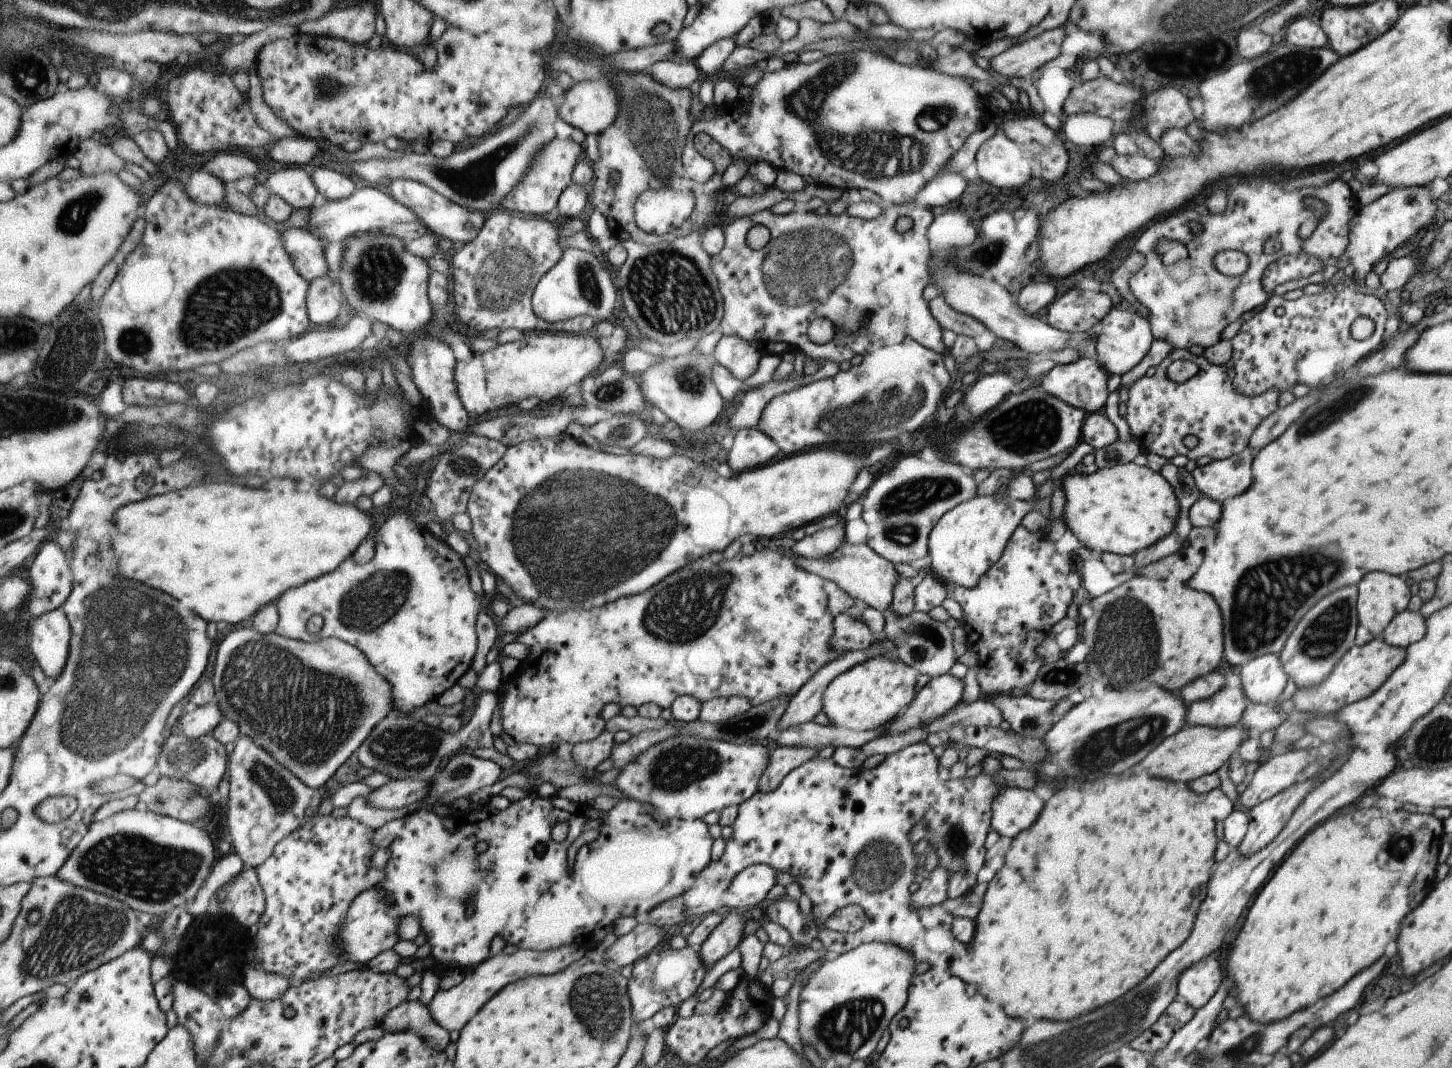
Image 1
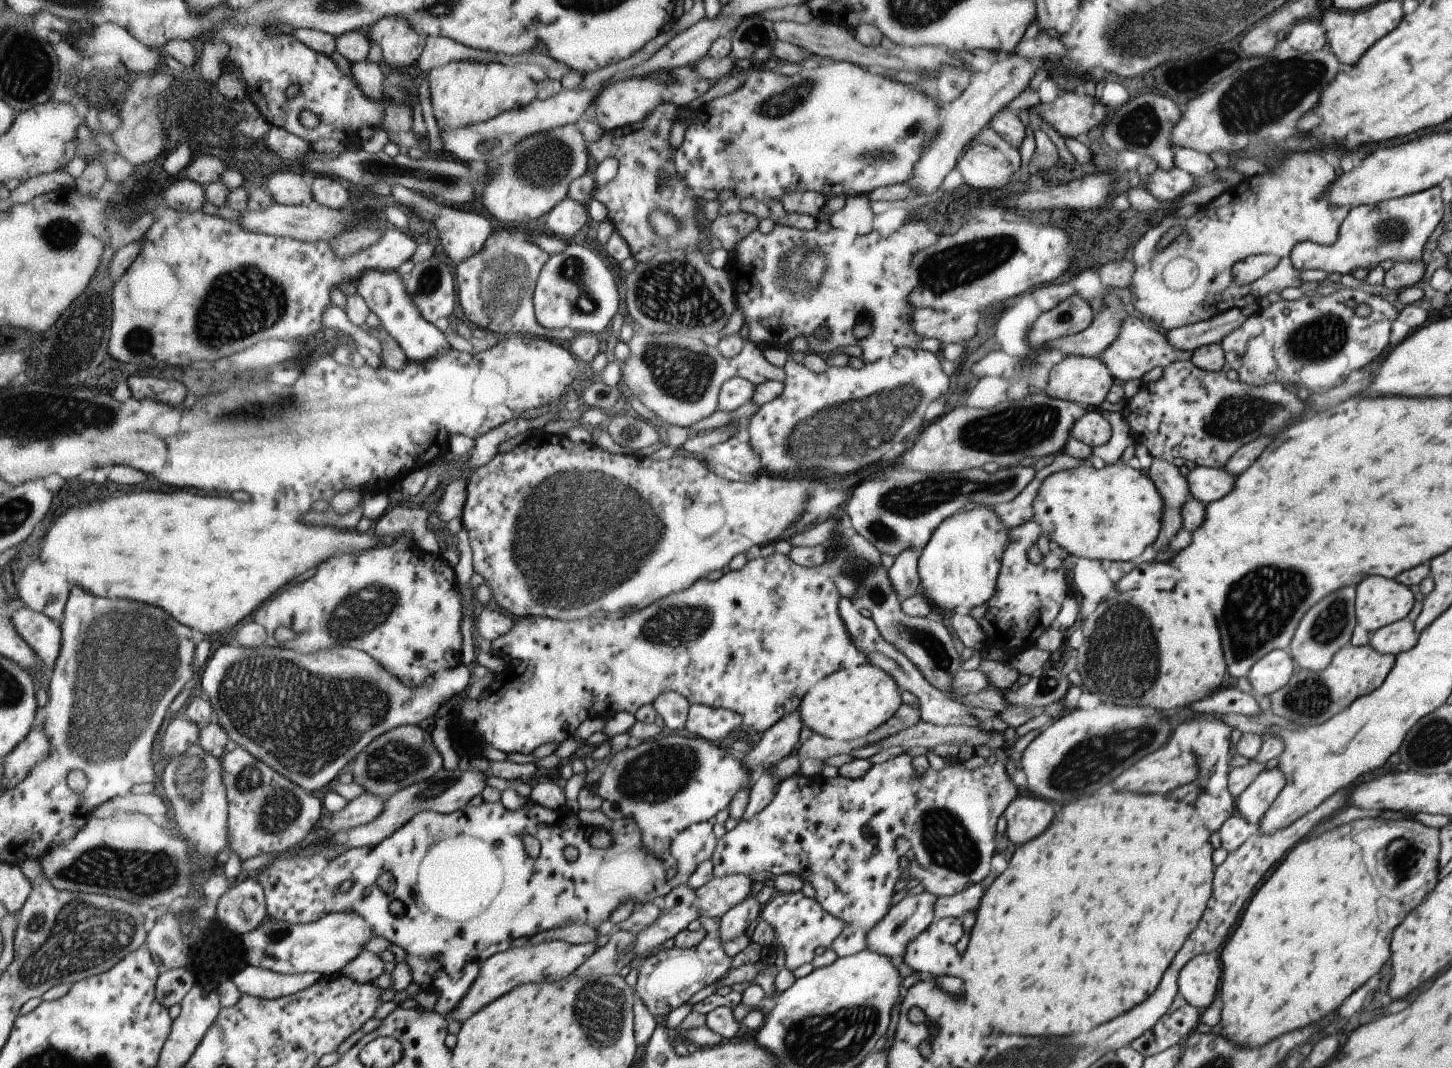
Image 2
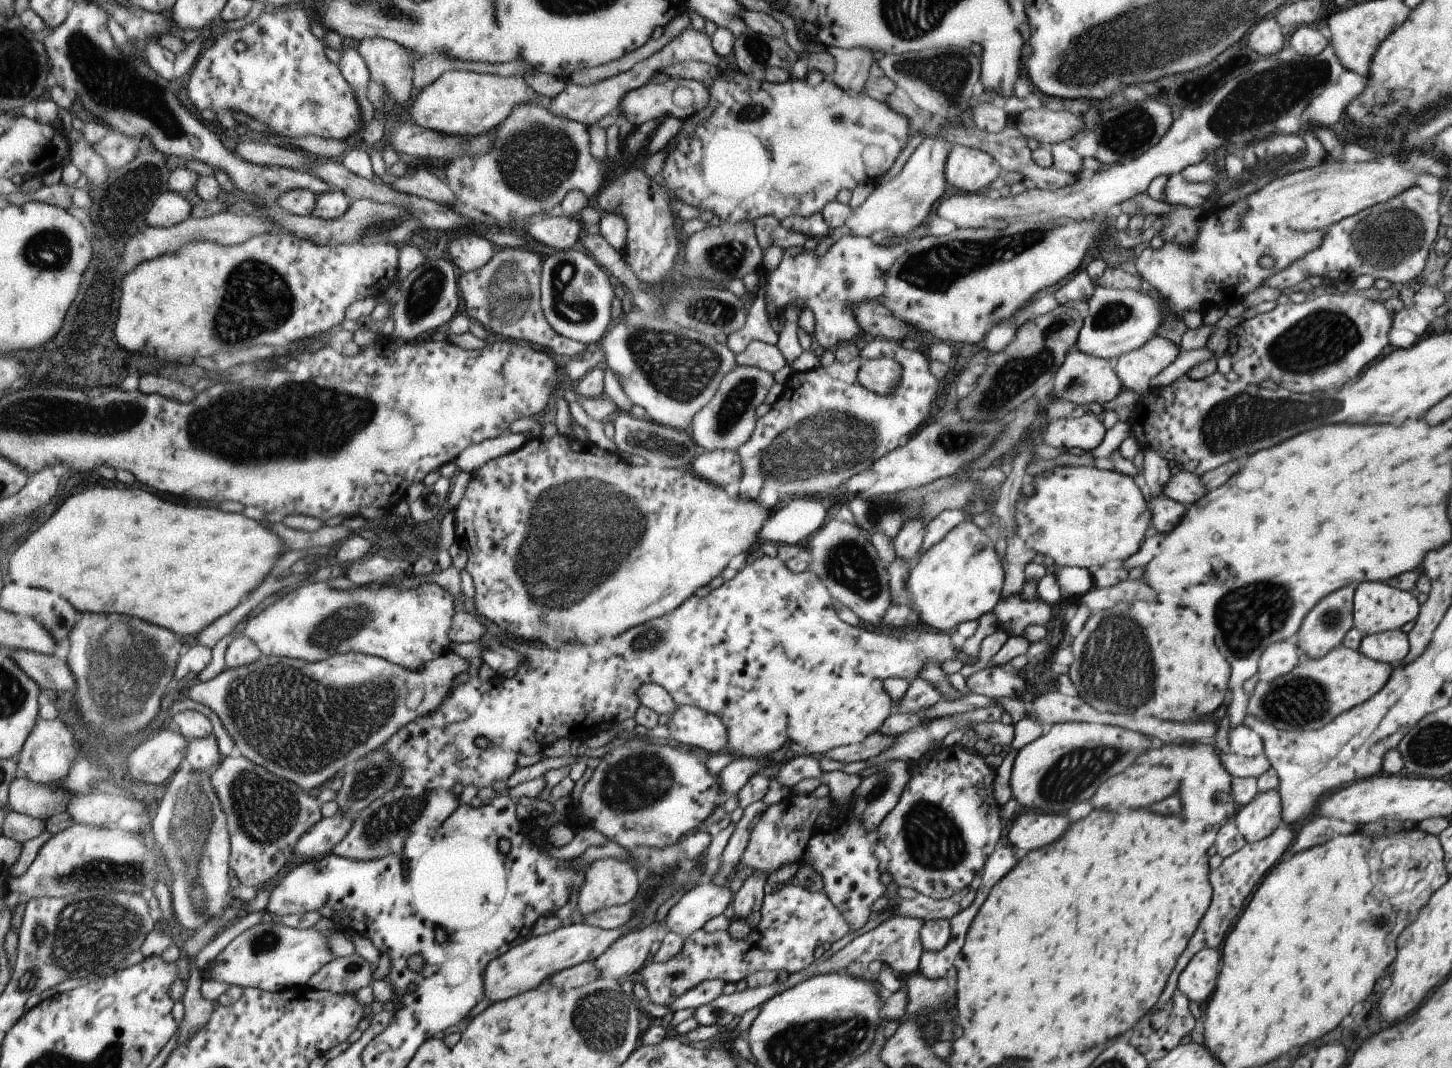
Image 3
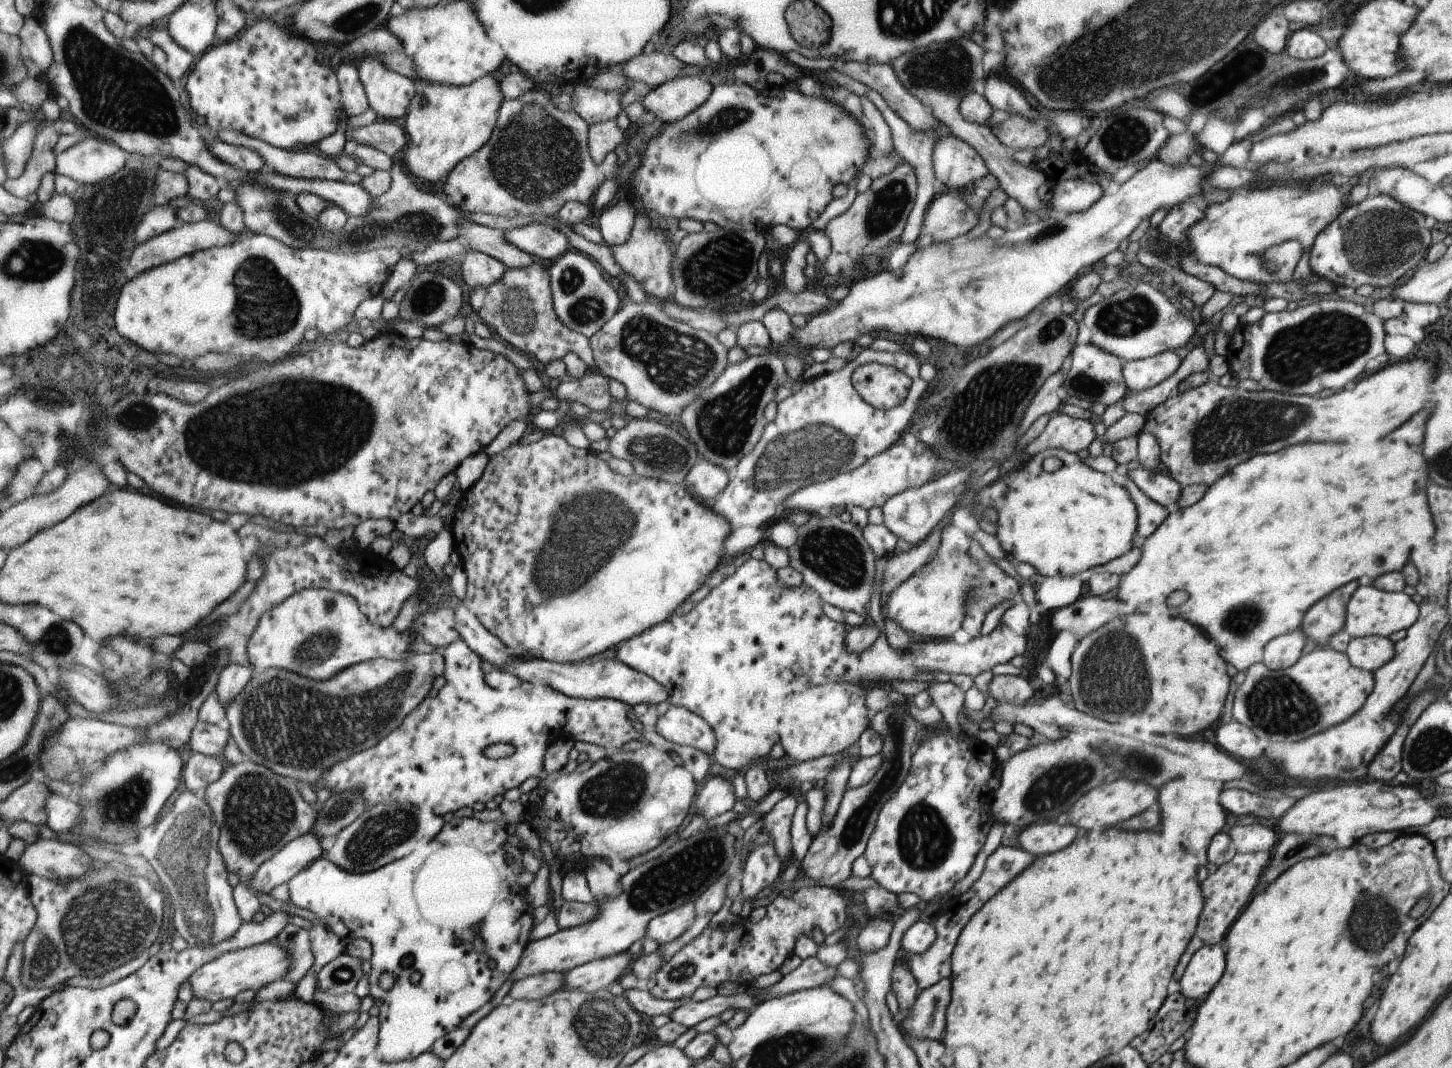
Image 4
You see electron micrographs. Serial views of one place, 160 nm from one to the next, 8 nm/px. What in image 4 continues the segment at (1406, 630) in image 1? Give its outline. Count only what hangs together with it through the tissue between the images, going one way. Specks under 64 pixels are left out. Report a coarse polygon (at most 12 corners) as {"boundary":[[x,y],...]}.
{"boundary":[[1387,637],[1350,638],[1353,668],[1373,672],[1393,658]]}

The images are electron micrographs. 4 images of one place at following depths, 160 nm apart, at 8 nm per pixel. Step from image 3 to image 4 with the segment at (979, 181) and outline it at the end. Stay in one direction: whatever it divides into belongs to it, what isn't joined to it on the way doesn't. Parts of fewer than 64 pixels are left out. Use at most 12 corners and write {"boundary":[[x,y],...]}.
{"boundary":[[953,135],[935,142],[931,168],[951,189],[988,174],[979,154]]}

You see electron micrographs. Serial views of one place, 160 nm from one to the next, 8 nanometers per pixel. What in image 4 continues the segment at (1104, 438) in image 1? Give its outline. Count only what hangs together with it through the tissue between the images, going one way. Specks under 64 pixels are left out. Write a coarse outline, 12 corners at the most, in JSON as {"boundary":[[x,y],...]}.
{"boundary":[[1059,412],[1022,452],[1086,450],[1095,438],[1091,422]]}

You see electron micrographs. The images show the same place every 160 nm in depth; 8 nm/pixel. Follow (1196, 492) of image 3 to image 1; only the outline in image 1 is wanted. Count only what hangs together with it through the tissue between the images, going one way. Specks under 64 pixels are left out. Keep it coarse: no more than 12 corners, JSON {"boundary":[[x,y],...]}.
{"boundary":[[1254,450],[1190,472],[1202,495],[1218,503],[1251,484]]}

